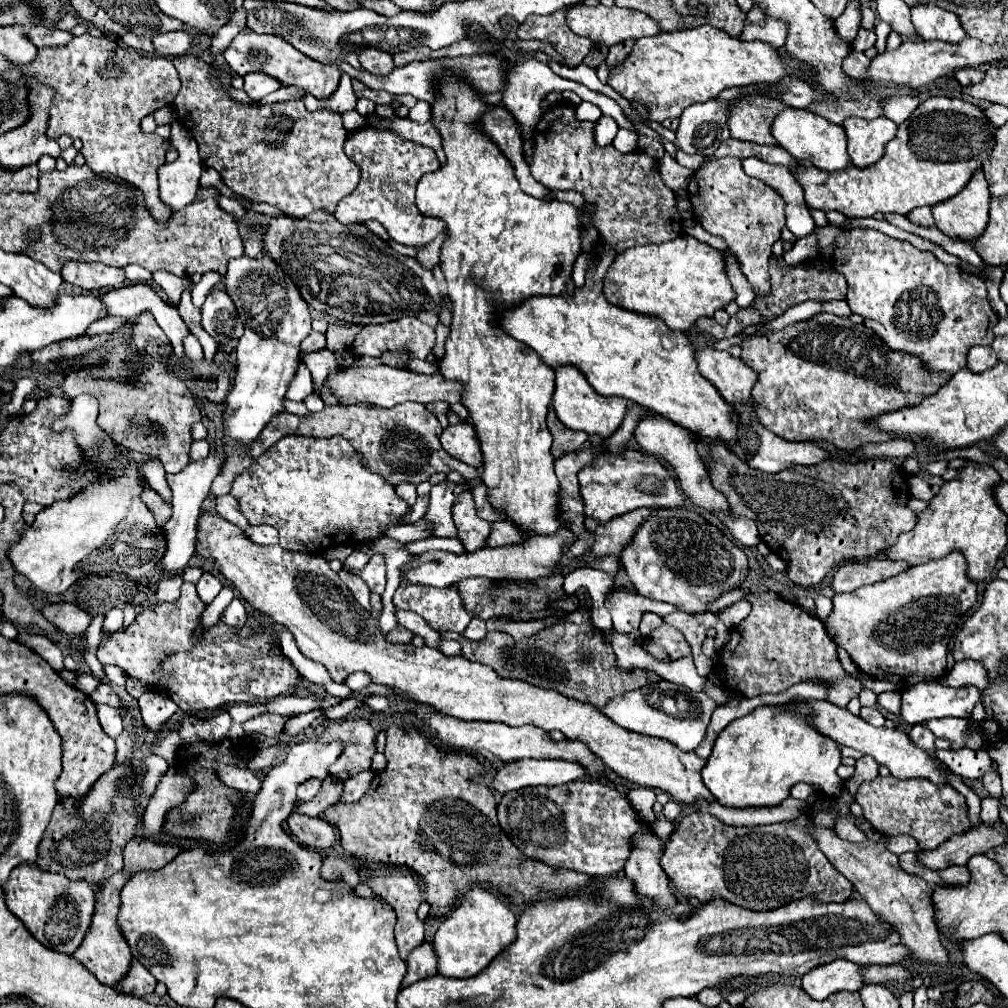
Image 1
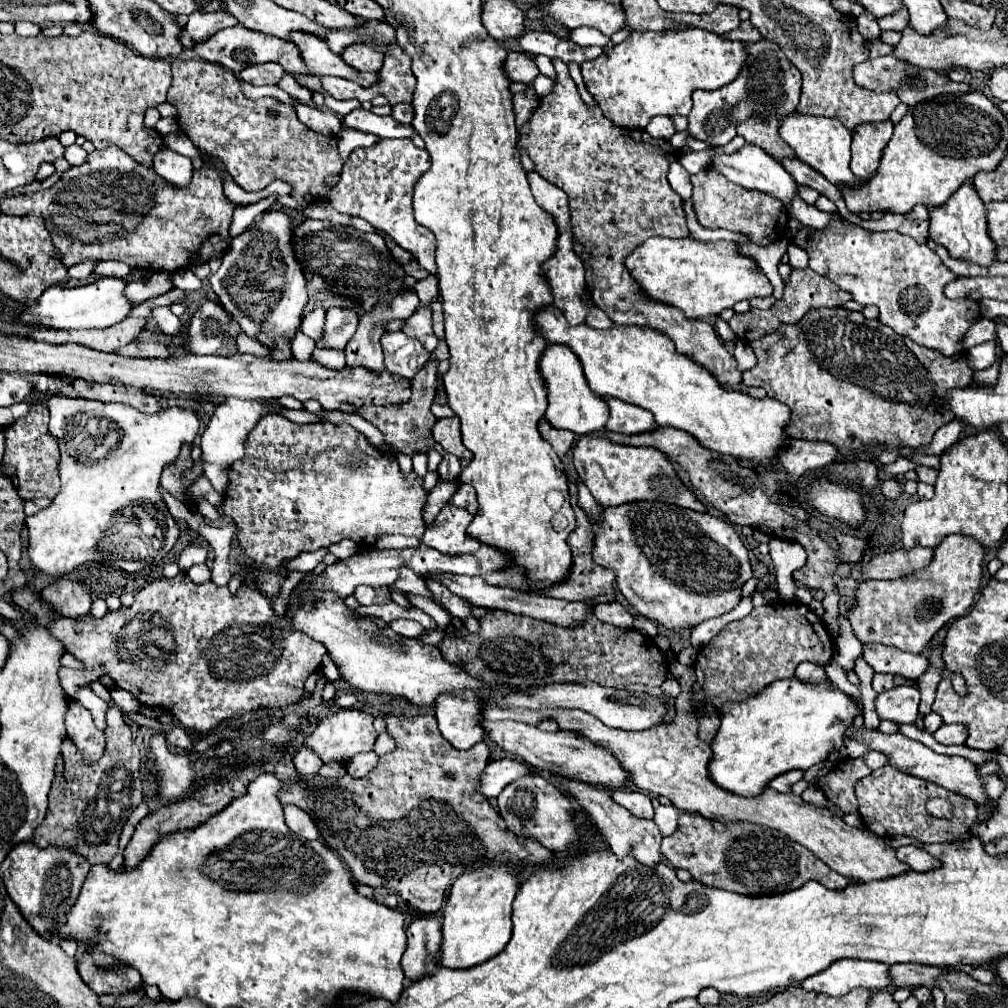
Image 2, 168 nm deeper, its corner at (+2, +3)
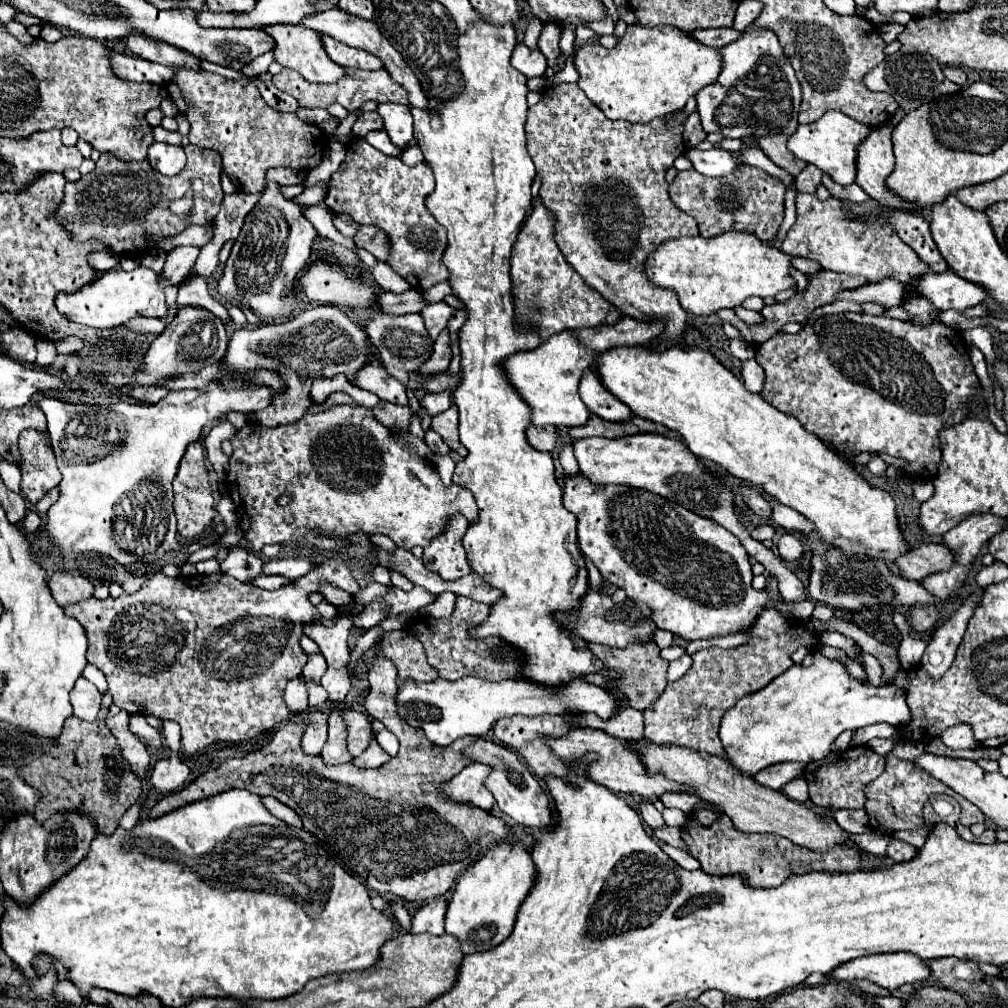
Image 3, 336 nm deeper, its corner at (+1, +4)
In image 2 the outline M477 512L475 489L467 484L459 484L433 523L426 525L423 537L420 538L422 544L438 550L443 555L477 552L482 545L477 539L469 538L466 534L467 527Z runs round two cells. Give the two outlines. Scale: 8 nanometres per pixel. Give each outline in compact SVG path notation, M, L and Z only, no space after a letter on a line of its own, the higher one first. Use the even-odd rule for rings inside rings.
M459 484L457 490L452 494L448 501L449 505L464 508L469 514L475 517L478 512L478 503L475 489L467 484Z
M449 505L441 508L432 524L426 525L422 544L438 550L443 555L463 555L477 552L482 546L477 539L469 538L467 527L473 515L466 509Z

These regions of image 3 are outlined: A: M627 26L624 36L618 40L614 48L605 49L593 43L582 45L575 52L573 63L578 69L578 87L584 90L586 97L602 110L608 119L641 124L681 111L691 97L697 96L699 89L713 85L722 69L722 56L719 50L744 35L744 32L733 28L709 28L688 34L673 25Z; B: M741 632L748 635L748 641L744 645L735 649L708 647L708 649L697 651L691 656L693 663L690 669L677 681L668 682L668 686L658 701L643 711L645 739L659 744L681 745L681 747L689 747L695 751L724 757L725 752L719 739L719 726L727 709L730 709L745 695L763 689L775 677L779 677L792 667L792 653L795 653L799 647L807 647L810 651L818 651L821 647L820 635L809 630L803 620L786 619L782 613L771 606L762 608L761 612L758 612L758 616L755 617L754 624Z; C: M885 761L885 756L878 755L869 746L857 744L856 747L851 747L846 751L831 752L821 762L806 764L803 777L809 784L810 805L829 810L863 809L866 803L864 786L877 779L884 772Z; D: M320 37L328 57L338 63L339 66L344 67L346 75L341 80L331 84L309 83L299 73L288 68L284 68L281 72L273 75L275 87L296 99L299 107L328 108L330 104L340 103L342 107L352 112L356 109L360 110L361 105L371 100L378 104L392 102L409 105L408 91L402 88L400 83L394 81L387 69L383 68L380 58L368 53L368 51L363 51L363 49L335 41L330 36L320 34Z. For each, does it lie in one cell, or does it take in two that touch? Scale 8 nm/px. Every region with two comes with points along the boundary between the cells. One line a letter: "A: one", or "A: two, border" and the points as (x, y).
A: two, border (688, 34), (704, 44), (719, 49)
B: one
C: one
D: two, border (345, 68), (355, 67), (366, 70), (382, 68)

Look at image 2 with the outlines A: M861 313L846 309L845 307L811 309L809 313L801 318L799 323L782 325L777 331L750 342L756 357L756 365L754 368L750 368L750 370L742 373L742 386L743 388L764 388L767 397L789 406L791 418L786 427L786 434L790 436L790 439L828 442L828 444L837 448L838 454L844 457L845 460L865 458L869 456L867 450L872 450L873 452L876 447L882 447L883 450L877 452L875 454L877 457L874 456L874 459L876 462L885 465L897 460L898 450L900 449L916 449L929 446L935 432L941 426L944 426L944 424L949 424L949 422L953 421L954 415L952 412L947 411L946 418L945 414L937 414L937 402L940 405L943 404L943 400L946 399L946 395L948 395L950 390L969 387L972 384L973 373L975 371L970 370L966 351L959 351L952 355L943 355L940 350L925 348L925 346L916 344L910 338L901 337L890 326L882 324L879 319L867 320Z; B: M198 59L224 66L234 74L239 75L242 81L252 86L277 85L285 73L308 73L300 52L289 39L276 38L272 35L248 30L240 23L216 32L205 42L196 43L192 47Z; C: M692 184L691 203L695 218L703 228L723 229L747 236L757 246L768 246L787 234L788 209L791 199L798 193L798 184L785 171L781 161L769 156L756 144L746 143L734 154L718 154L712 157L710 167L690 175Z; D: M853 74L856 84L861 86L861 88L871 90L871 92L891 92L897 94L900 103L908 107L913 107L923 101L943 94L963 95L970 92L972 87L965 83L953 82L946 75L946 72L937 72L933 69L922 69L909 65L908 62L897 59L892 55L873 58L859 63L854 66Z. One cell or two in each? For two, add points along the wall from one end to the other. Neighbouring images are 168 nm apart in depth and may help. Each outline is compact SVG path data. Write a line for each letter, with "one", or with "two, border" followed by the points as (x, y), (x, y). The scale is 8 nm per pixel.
A: one
B: two, border (285, 72), (276, 61), (264, 61), (248, 65), (238, 74)
C: two, border (709, 167), (712, 167), (738, 185), (749, 189), (759, 189), (772, 195), (786, 210)
D: one

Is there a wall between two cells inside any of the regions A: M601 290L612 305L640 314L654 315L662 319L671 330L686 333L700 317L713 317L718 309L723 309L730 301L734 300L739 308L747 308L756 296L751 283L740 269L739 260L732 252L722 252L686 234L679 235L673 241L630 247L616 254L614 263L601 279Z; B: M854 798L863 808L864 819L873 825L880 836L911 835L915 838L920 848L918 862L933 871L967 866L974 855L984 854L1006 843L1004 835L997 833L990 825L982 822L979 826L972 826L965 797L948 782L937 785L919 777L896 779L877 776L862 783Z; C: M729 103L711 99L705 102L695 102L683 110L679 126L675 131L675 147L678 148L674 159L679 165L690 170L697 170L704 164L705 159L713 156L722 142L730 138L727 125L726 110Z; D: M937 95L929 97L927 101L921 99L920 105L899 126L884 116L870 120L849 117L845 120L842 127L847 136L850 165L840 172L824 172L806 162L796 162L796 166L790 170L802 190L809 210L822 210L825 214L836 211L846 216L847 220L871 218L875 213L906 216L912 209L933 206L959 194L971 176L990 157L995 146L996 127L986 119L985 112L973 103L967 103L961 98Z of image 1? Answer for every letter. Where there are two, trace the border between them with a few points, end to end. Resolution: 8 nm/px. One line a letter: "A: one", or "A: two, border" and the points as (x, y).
A: two, border (722, 252), (725, 274), (735, 294), (734, 299)
B: two, border (972, 827), (964, 832), (950, 836), (934, 848), (920, 850)
C: two, border (678, 149), (680, 148), (689, 154), (701, 155), (704, 159)
D: two, border (898, 126), (895, 135), (884, 145), (883, 152), (877, 160), (862, 167), (850, 164)

